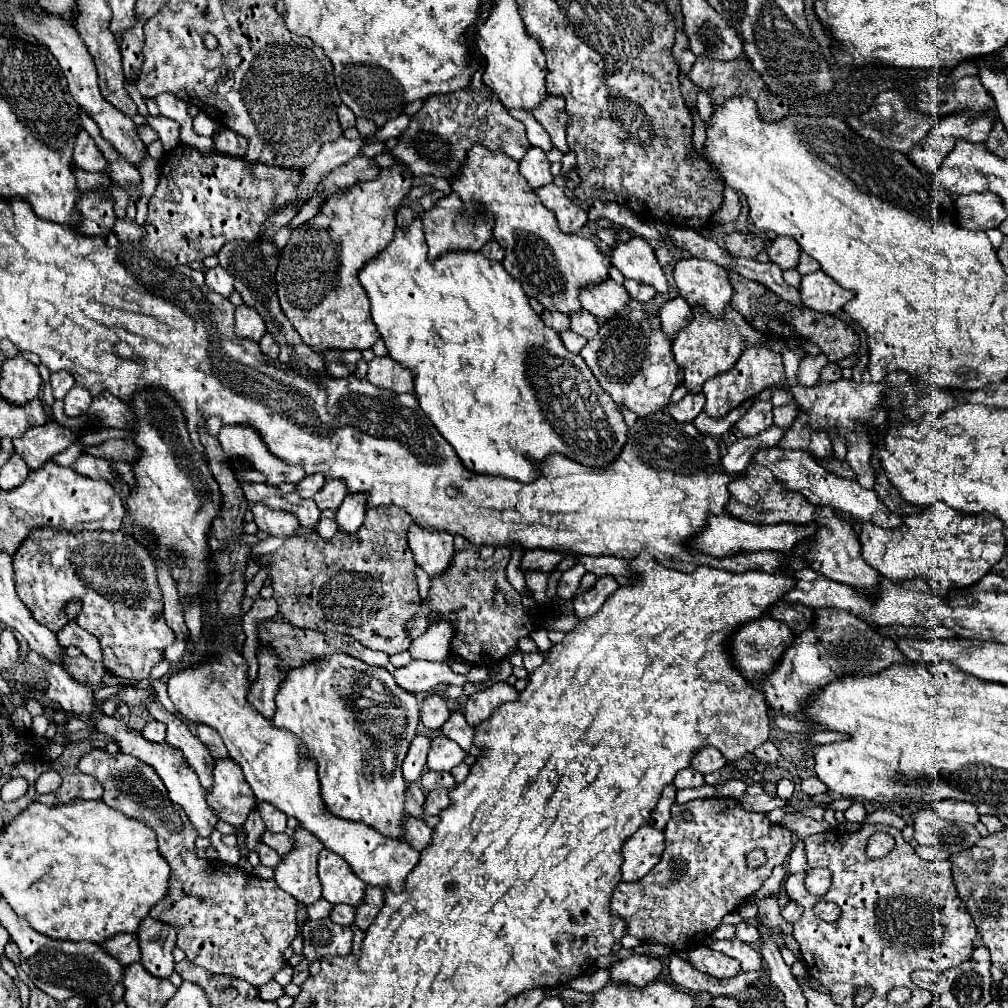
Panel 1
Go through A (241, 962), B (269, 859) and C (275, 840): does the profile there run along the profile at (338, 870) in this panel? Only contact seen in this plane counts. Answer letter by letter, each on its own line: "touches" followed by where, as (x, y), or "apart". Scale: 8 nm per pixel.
A: apart
B: apart
C: apart

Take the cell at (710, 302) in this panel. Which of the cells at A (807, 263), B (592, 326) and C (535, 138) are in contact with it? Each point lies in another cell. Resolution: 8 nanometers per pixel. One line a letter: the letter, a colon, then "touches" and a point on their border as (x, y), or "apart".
A: apart
B: apart
C: apart

